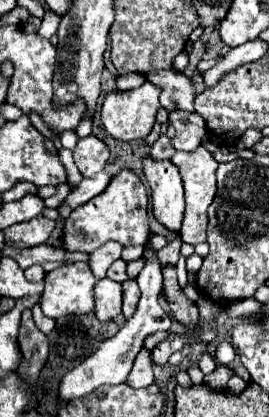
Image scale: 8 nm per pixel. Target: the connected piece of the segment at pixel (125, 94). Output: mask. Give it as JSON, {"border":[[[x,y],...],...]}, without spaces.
{"border":[[[148,81],[138,89],[110,93],[102,105],[104,129],[120,141],[148,137],[160,109],[158,95],[160,89]]]}

